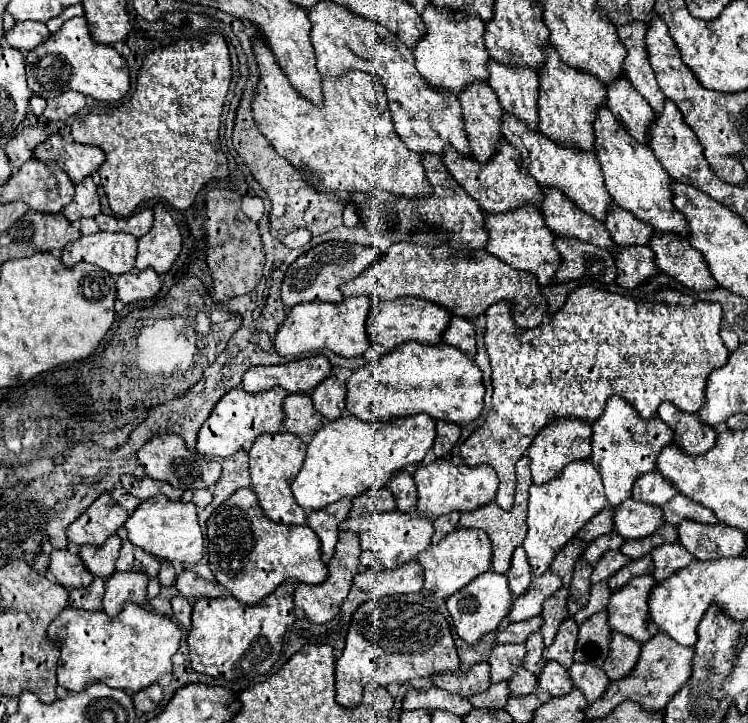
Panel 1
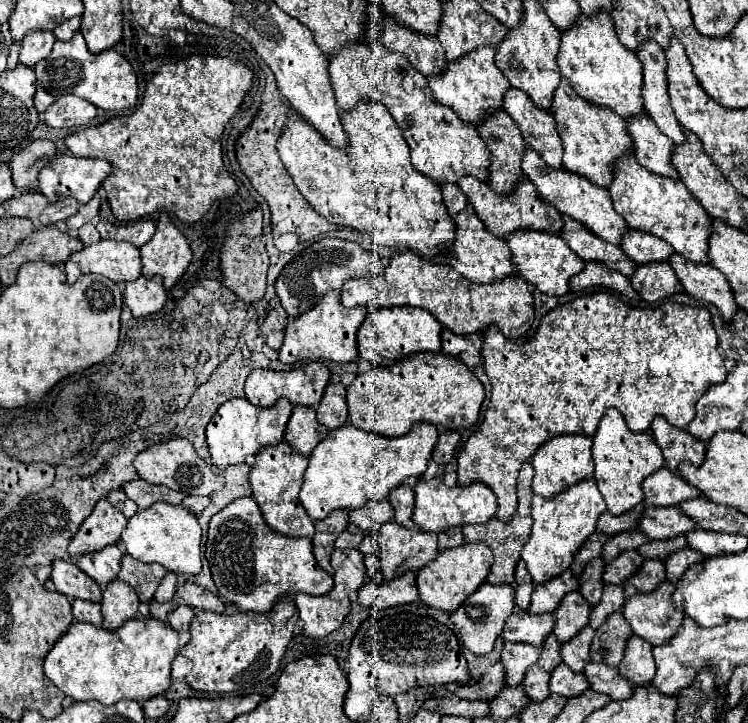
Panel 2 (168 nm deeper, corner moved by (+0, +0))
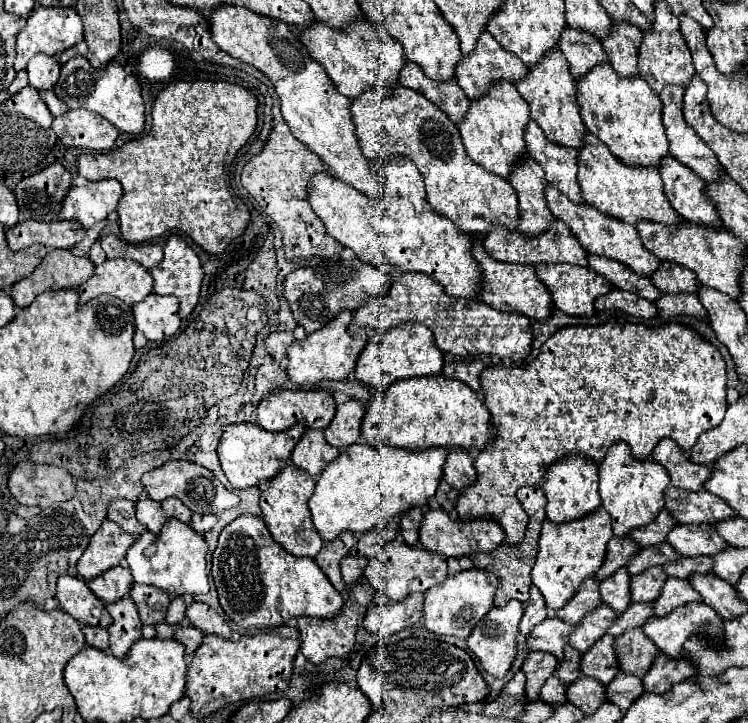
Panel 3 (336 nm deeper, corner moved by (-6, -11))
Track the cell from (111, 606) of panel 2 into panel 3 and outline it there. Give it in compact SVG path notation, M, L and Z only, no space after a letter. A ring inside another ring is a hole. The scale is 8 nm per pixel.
M130 596L116 600L114 604L106 606L110 616L114 618L112 626L108 628L110 634L110 648L108 652L122 658L130 650L130 646L142 638L142 620L138 616L138 608Z

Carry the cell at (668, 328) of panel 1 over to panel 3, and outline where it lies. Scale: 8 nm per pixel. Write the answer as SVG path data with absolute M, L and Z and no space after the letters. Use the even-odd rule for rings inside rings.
M610 318L602 324L596 326L564 326L558 328L542 346L542 352L538 354L538 358L528 364L528 366L512 366L512 364L504 364L500 362L498 366L488 366L482 376L482 390L484 390L484 404L488 406L490 414L492 414L492 424L494 424L494 438L486 444L486 448L478 454L474 468L476 468L476 480L474 484L470 484L460 496L458 496L458 516L460 518L478 518L478 516L492 516L500 522L502 530L506 532L506 542L508 544L520 544L526 532L526 524L528 524L528 516L520 504L520 500L516 498L516 490L522 486L534 486L542 482L542 476L546 472L546 466L552 464L556 458L566 456L566 454L586 454L592 456L596 462L600 462L606 454L606 450L618 442L624 440L628 442L632 454L636 458L648 458L650 452L654 450L654 446L662 440L662 438L672 438L682 450L690 450L698 436L714 426L718 426L724 418L726 412L726 362L722 360L718 348L714 344L710 344L700 332L696 332L690 326L684 326L680 322L670 322L666 326L658 326L658 328L648 328L644 324L634 324L634 322L626 322L626 320L618 320L618 318Z

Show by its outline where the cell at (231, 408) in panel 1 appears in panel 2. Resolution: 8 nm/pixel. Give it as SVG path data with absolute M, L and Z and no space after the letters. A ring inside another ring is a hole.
M230 399L226 401L212 421L206 427L206 437L208 437L208 447L212 455L212 463L218 469L226 469L228 465L240 465L246 461L248 455L256 455L260 449L268 445L276 445L284 437L286 423L292 415L294 405L290 401L280 399L274 407L270 409L260 409L246 399Z

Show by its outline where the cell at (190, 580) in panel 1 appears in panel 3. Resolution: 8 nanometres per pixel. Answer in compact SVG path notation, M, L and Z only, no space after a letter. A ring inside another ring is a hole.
M192 602L186 610L186 616L192 626L200 628L204 634L218 634L222 638L232 638L228 620L224 620L214 608L204 602Z

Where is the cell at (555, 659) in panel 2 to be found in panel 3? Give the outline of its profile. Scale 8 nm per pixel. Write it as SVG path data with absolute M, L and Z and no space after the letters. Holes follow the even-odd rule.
M566 646L564 648L564 660L556 668L556 676L558 676L558 680L562 680L562 684L568 686L580 676L578 662L580 662L580 652L570 648L570 646Z

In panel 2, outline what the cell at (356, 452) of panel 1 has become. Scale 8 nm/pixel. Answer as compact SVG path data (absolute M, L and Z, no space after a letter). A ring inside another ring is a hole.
M428 423L414 425L412 431L402 437L380 437L376 433L356 429L354 425L330 431L312 451L310 465L304 475L300 501L306 513L318 521L334 509L352 511L368 501L386 499L390 489L402 485L408 477L422 477L438 435L438 427Z

